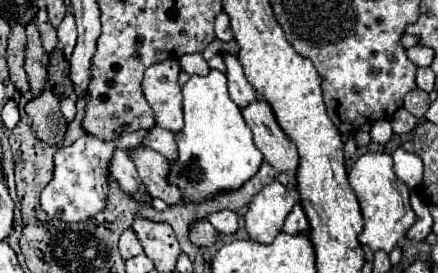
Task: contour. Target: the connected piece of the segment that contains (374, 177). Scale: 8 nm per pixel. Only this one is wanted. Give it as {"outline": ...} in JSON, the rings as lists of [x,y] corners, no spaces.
{"outline":[[[381,152],[361,154],[349,170],[349,184],[357,194],[361,214],[365,220],[365,228],[359,234],[359,242],[367,244],[373,252],[385,250],[391,252],[401,238],[405,238],[407,230],[415,222],[415,214],[409,206],[409,188],[395,176],[393,158]]]}

